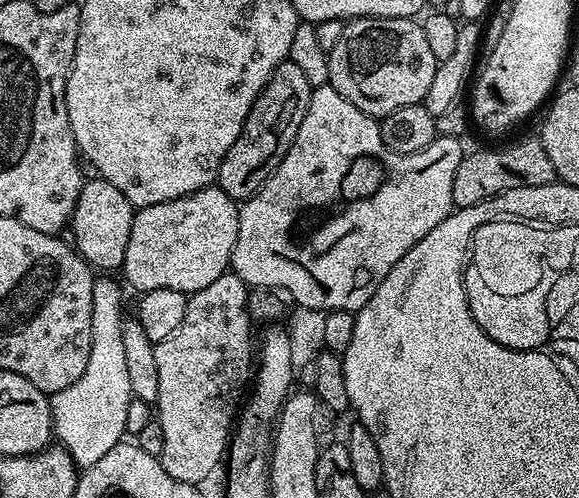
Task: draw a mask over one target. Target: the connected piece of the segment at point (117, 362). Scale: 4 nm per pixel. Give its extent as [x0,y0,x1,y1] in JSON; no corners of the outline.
[49,279,133,470]

